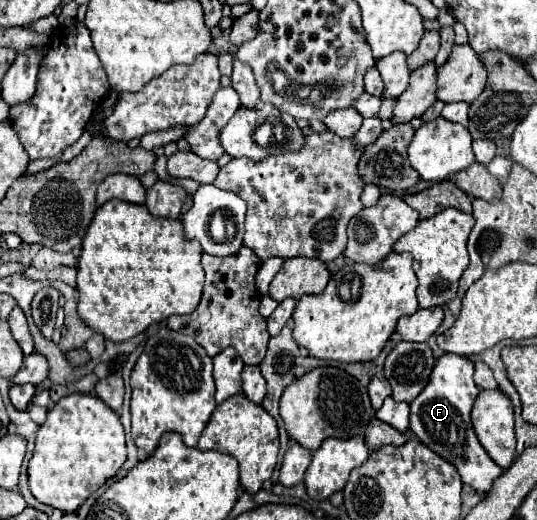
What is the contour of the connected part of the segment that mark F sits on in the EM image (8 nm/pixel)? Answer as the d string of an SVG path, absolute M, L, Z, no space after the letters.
M443 354L437 360L433 368L433 376L429 378L425 390L411 402L409 422L411 422L413 434L425 446L429 446L435 454L439 454L441 458L445 458L457 468L463 484L471 486L481 494L487 494L487 490L503 474L503 470L489 458L489 454L485 454L471 426L471 410L479 394L479 388L473 382L473 372L475 372L475 366L469 358Z

